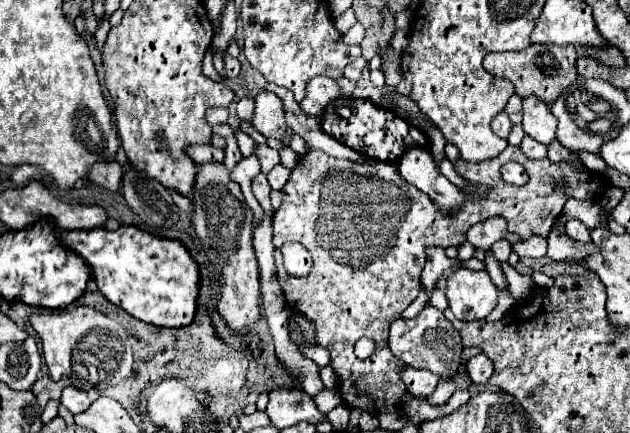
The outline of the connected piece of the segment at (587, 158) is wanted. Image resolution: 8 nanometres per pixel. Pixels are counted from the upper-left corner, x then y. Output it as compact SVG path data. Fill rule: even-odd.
M577 153L577 155L585 167L597 167L597 171L603 171L603 167L607 167L603 165L603 159L599 155L593 155L593 153Z

